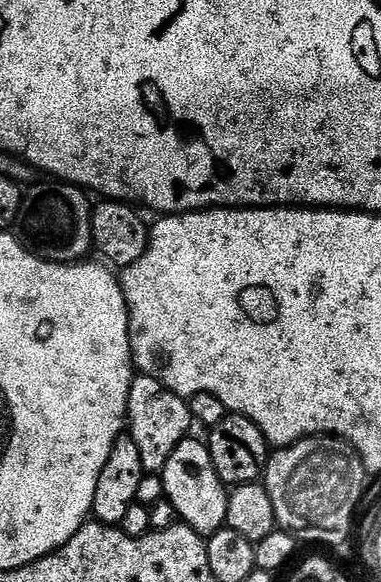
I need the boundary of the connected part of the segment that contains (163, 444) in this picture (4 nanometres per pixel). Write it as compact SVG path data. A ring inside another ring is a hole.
M139 374L130 386L126 413L128 434L136 441L136 449L140 449L143 472L160 473L176 445L180 445L182 440L191 434L192 416L189 402L183 396L169 391L159 379Z

